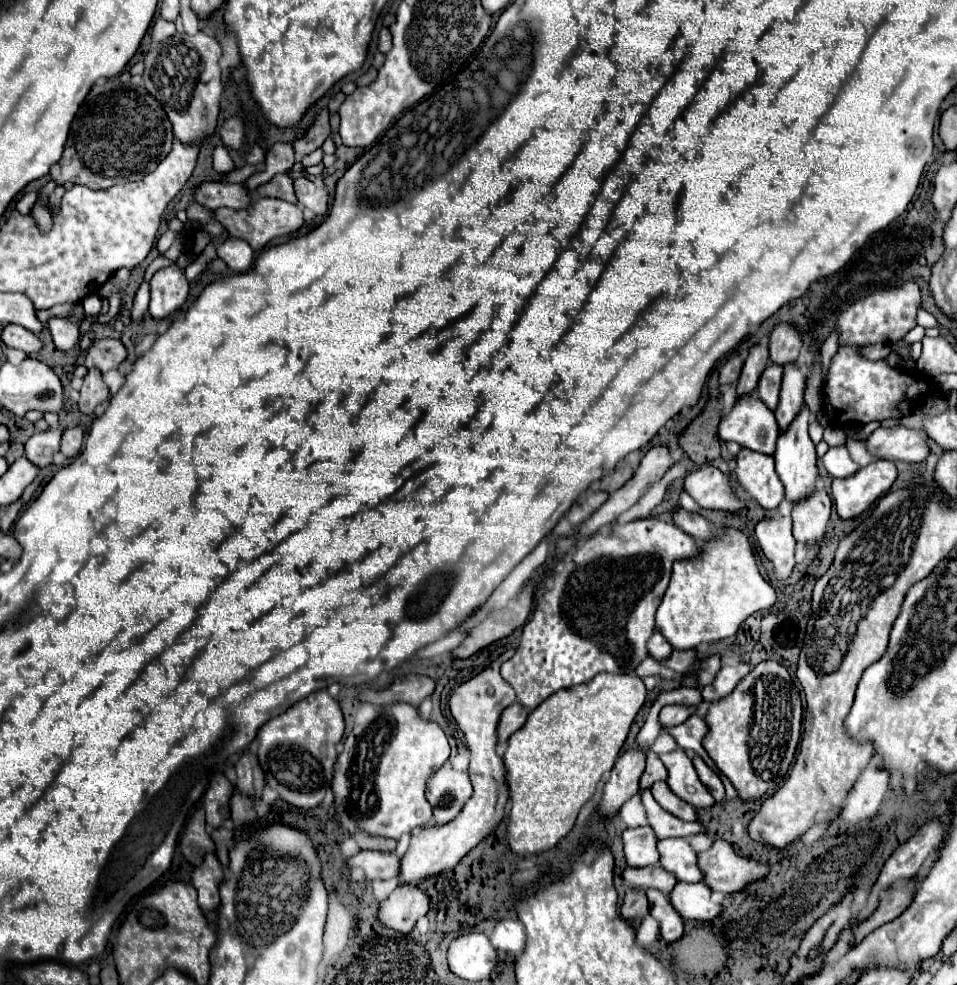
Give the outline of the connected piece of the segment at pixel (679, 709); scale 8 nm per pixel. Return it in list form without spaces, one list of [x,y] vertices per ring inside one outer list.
[[[665,706],[659,712],[659,722],[663,728],[673,728],[677,724],[683,724],[693,712],[695,708],[687,708],[687,706]]]

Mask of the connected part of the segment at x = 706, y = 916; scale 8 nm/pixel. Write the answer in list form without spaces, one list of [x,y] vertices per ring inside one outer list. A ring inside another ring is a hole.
[[[677,882],[669,892],[671,906],[685,920],[713,920],[721,906],[711,900],[711,890],[703,882]]]

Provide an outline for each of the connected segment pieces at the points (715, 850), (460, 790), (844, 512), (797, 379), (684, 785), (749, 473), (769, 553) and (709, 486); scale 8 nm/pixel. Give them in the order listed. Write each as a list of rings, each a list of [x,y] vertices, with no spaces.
[[[715,840],[709,850],[697,854],[697,860],[699,870],[703,872],[703,882],[713,892],[731,894],[767,874],[767,866],[737,856],[733,846],[725,840]]]
[[[441,766],[427,782],[427,800],[433,806],[433,818],[435,824],[447,824],[455,820],[455,816],[463,810],[463,804],[471,798],[471,782],[467,772],[457,772],[453,768]]]
[[[875,460],[849,478],[833,480],[833,502],[839,518],[849,520],[867,512],[875,500],[889,492],[895,478],[897,468],[891,460]]]
[[[797,362],[783,366],[783,384],[779,392],[779,408],[775,408],[775,418],[779,430],[785,430],[803,406],[805,392],[805,372]]]
[[[675,750],[675,752],[669,752],[669,754],[661,754],[659,758],[661,758],[661,762],[665,764],[665,768],[669,772],[669,776],[667,776],[669,788],[681,800],[689,802],[695,808],[709,808],[709,806],[715,804],[713,796],[699,782],[691,758],[683,750]]]
[[[741,448],[735,456],[737,482],[767,510],[777,508],[785,494],[773,462],[773,456],[747,448]]]
[[[769,518],[755,526],[757,542],[763,554],[773,562],[775,572],[789,576],[795,566],[795,538],[791,532],[791,518]]]
[[[711,464],[689,472],[683,488],[701,508],[739,510],[745,506],[745,502],[737,498],[731,478]]]

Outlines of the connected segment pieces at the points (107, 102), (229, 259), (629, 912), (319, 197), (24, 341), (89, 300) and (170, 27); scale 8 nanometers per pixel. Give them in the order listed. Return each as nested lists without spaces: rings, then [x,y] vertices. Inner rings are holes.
[[[111,78],[105,84],[97,84],[91,88],[89,96],[85,98],[77,116],[73,118],[63,158],[51,166],[49,176],[57,186],[63,186],[65,182],[73,182],[73,184],[89,186],[93,190],[107,190],[115,184],[135,182],[147,176],[149,172],[153,172],[153,168],[157,168],[157,164],[169,154],[173,142],[171,136],[173,136],[171,122],[163,106],[143,86],[123,84],[119,82],[119,78]]]
[[[227,238],[219,248],[217,248],[217,256],[221,260],[227,262],[227,266],[233,272],[247,272],[247,268],[251,268],[251,264],[255,262],[255,254],[253,248],[237,238]]]
[[[627,890],[623,906],[621,906],[621,916],[629,922],[641,920],[649,914],[649,902],[645,898],[645,890]]]
[[[297,178],[295,180],[295,192],[301,204],[305,204],[307,208],[311,208],[315,214],[325,214],[327,212],[327,202],[329,202],[329,194],[323,186],[317,186],[313,180],[309,178]]]
[[[7,324],[1,332],[1,340],[9,346],[9,348],[17,348],[17,350],[23,350],[25,354],[37,354],[41,350],[41,340],[25,330],[23,326],[19,324]]]
[[[87,296],[83,302],[83,310],[85,310],[85,316],[97,316],[99,310],[101,310],[101,300],[97,296]]]
[[[159,18],[159,20],[153,24],[153,30],[151,30],[151,40],[157,44],[157,42],[167,40],[167,38],[169,38],[169,36],[173,36],[173,34],[175,34],[175,24]]]

